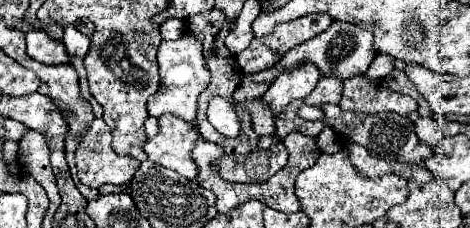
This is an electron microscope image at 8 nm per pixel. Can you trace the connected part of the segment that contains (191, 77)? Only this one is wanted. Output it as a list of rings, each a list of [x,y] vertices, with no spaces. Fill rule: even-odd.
[[[184,33],[176,41],[162,41],[158,47],[158,65],[162,83],[154,97],[148,99],[148,113],[154,117],[170,113],[184,121],[194,121],[198,95],[208,87],[208,69],[202,57],[202,41],[192,33]]]

